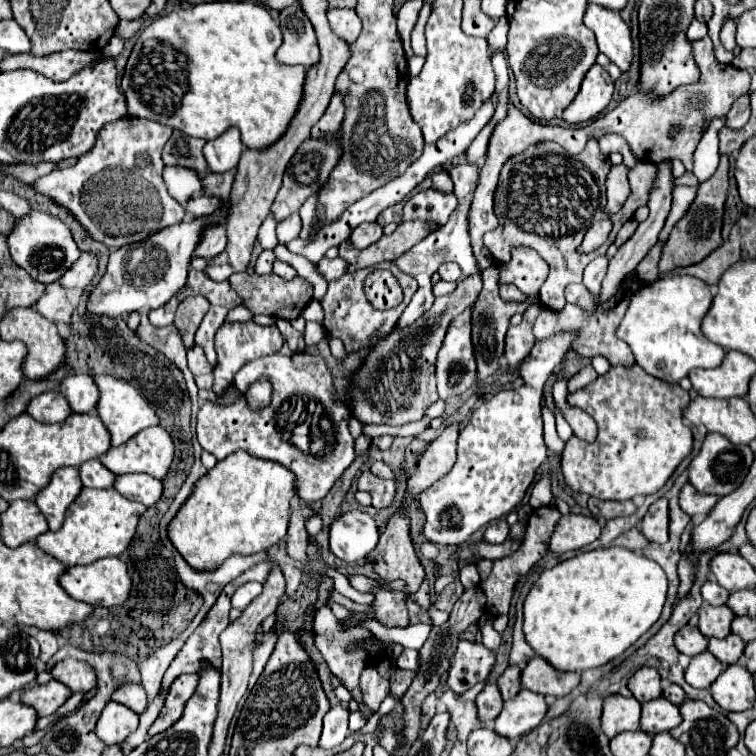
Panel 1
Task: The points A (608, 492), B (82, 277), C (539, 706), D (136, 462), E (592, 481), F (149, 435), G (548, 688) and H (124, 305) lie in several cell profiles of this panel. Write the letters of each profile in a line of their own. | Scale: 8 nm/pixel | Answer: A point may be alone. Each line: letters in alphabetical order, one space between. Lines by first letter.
A E
B
C
D F
G
H

